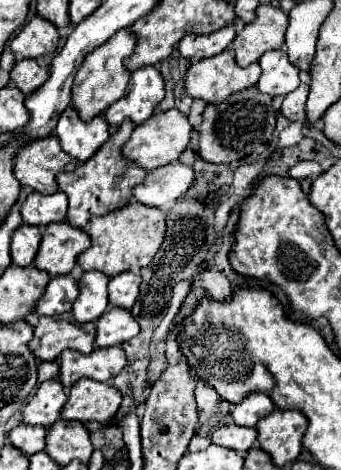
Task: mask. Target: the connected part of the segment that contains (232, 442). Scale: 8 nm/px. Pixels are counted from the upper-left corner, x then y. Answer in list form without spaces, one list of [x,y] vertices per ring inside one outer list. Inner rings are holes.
[[[224,425],[212,433],[212,443],[220,447],[234,449],[238,453],[246,453],[256,443],[256,429],[238,427],[238,425]]]

